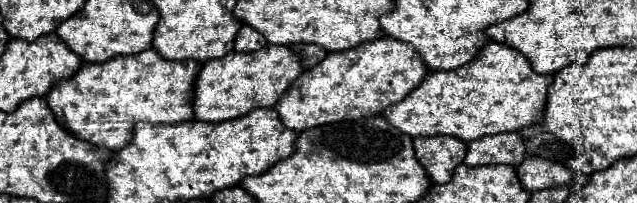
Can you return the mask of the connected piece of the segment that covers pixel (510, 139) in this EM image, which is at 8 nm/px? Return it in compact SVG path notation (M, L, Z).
M499 133L499 135L483 135L471 143L467 143L465 163L475 165L493 165L493 163L507 163L519 165L523 155L523 141L519 133Z

